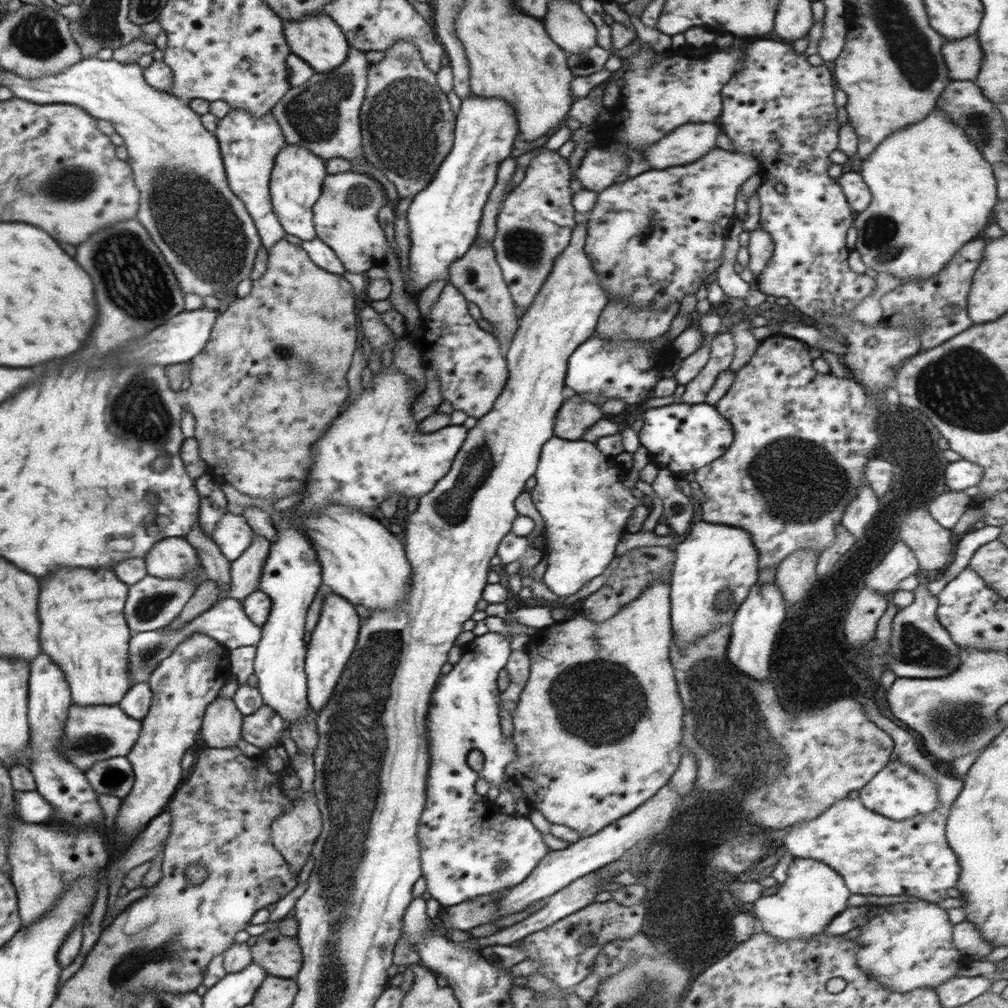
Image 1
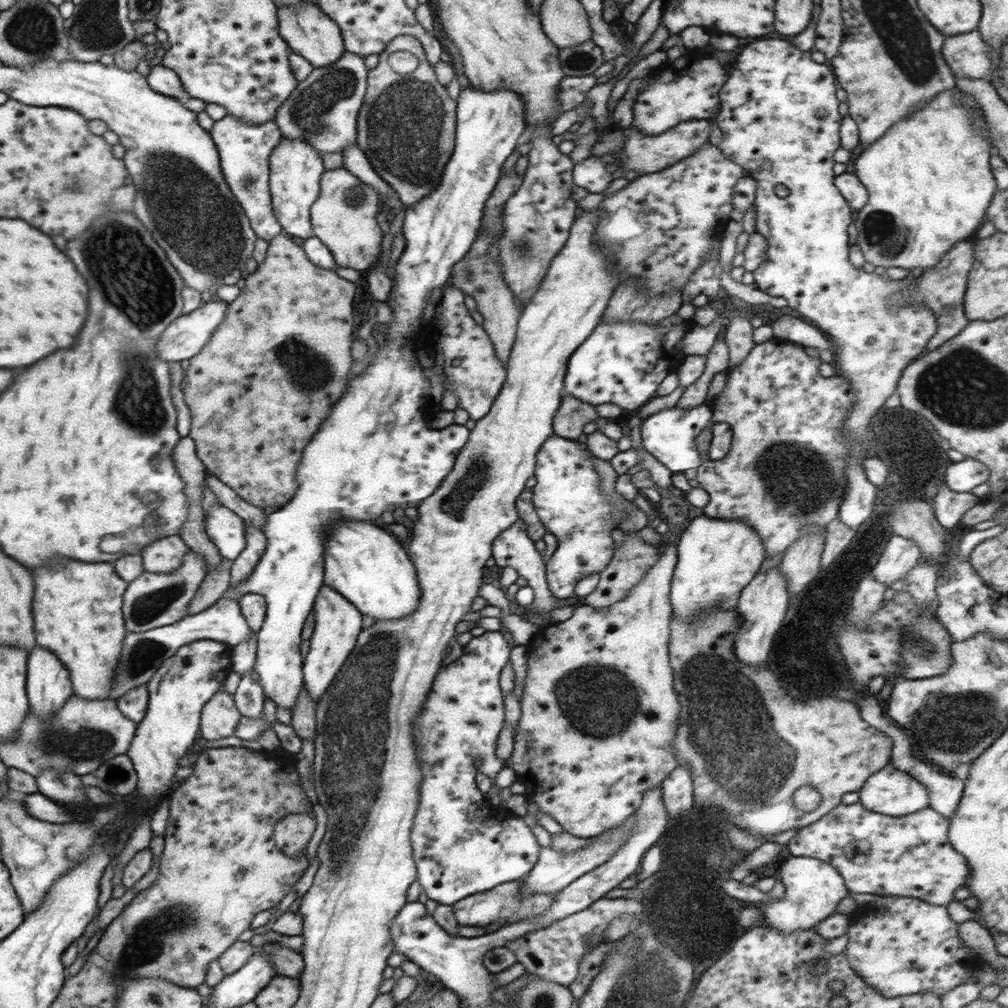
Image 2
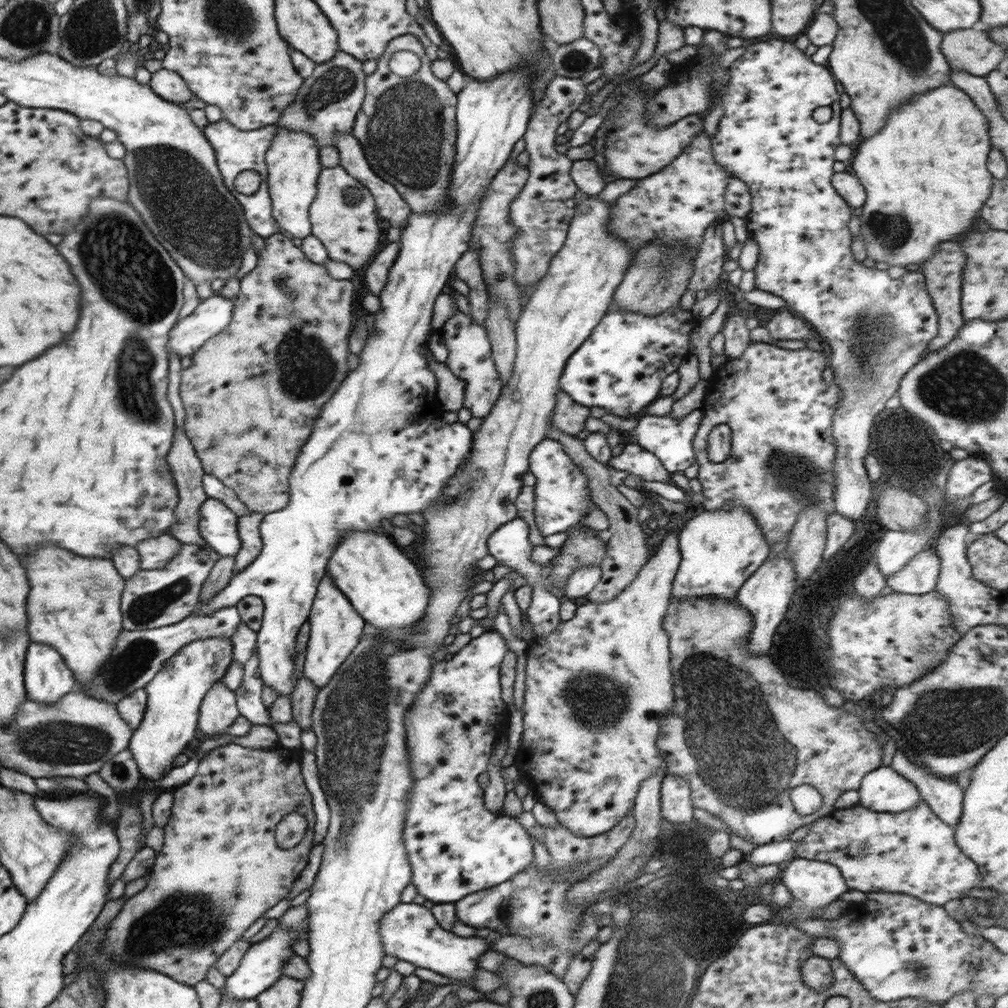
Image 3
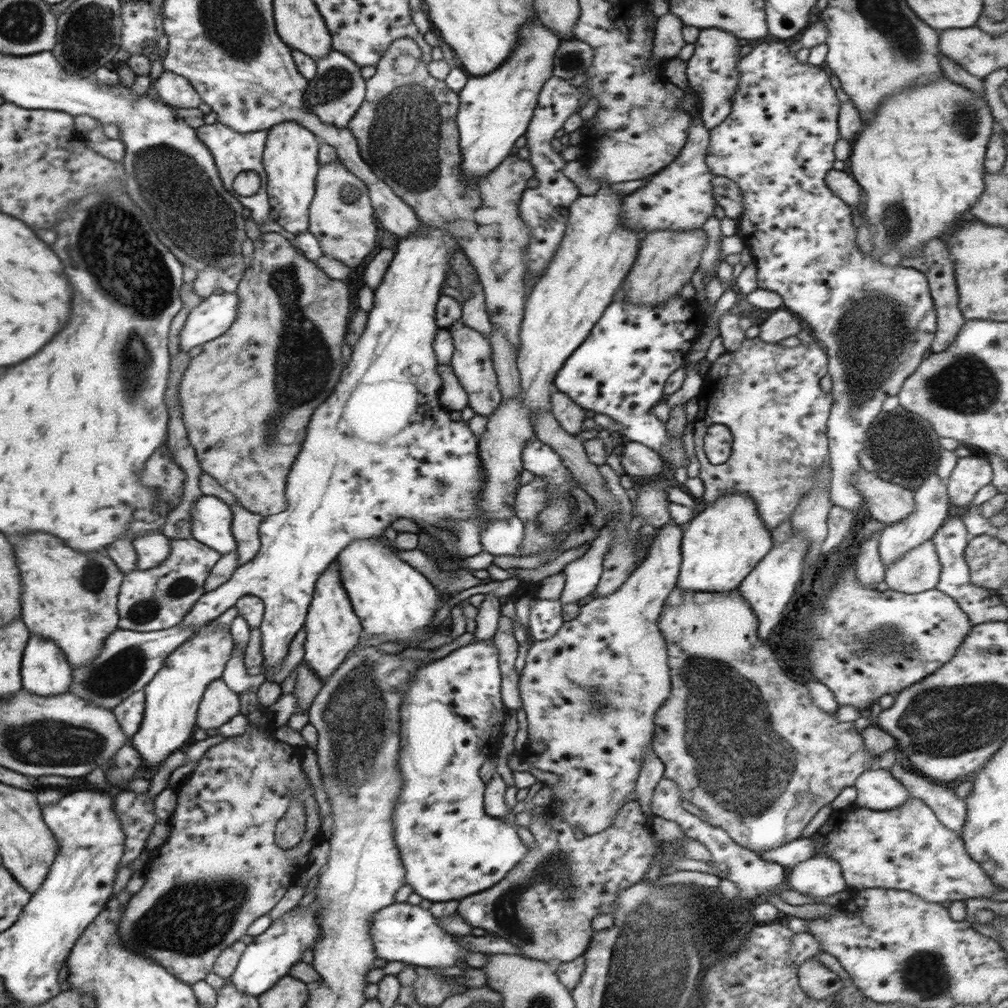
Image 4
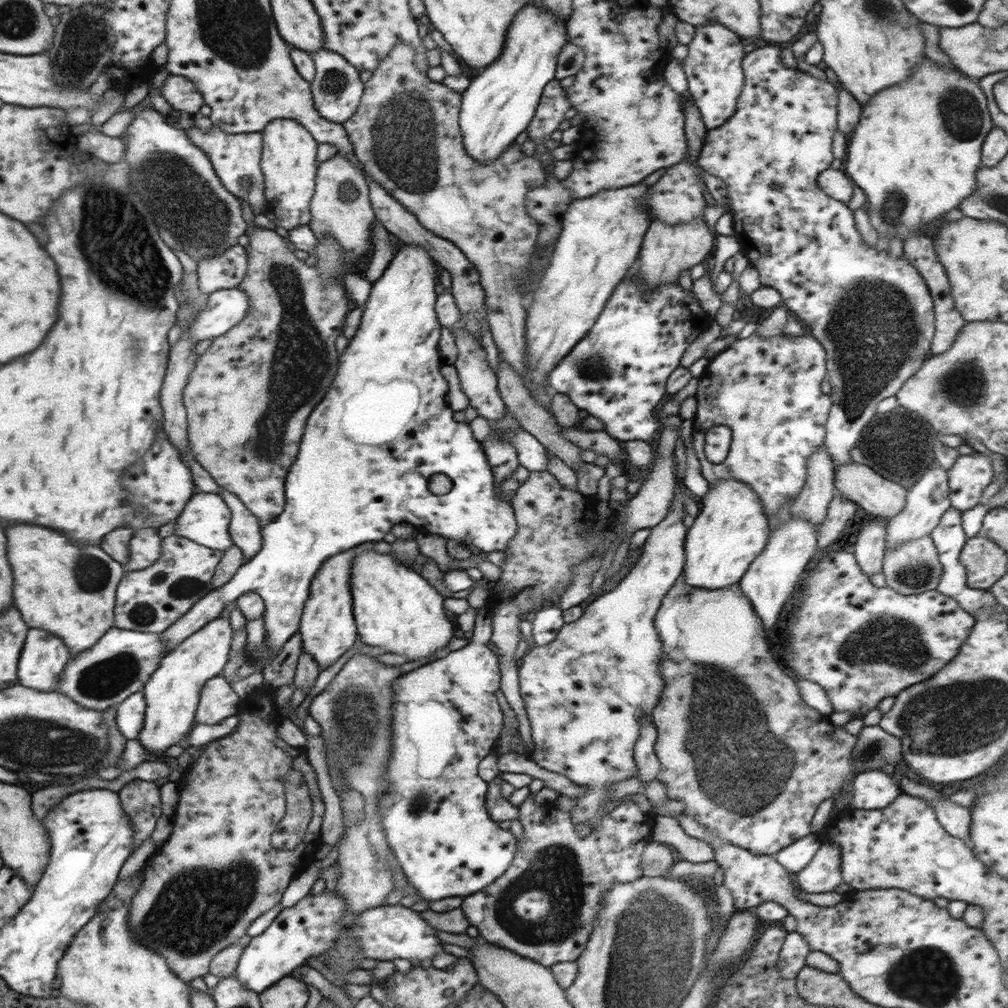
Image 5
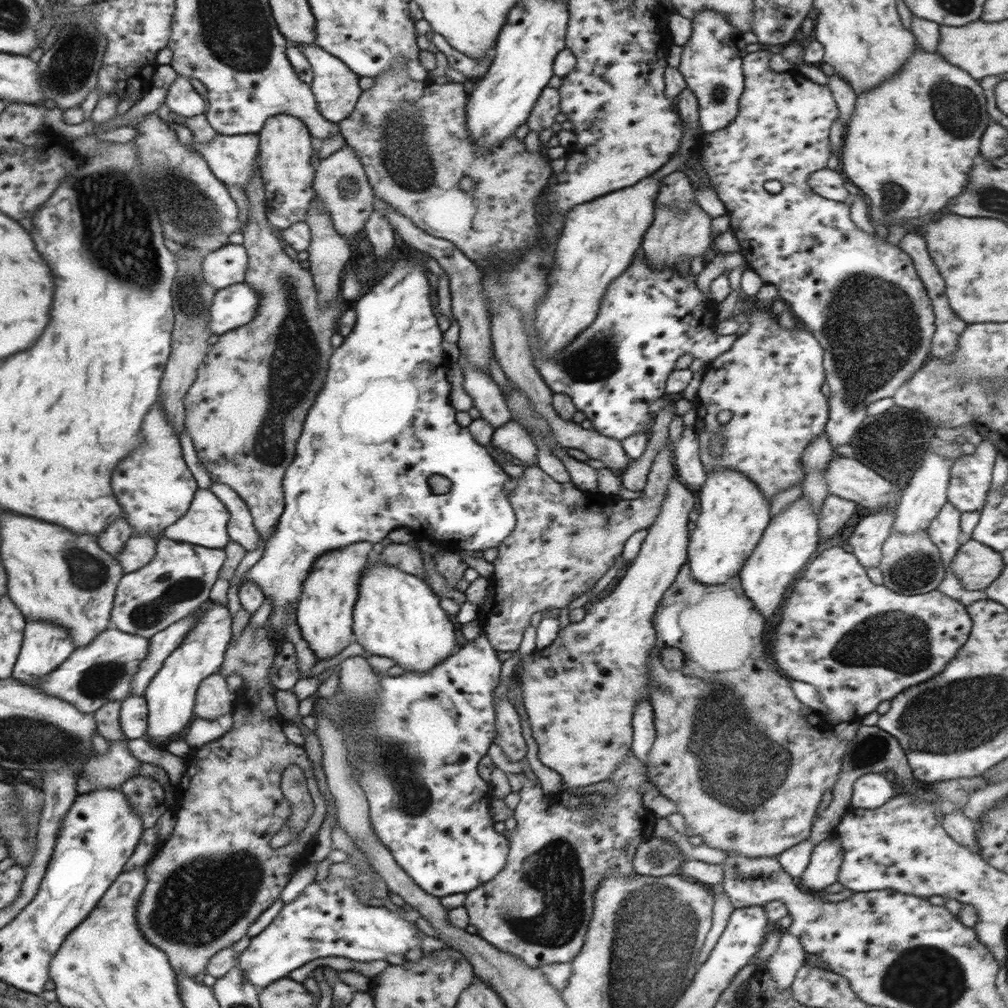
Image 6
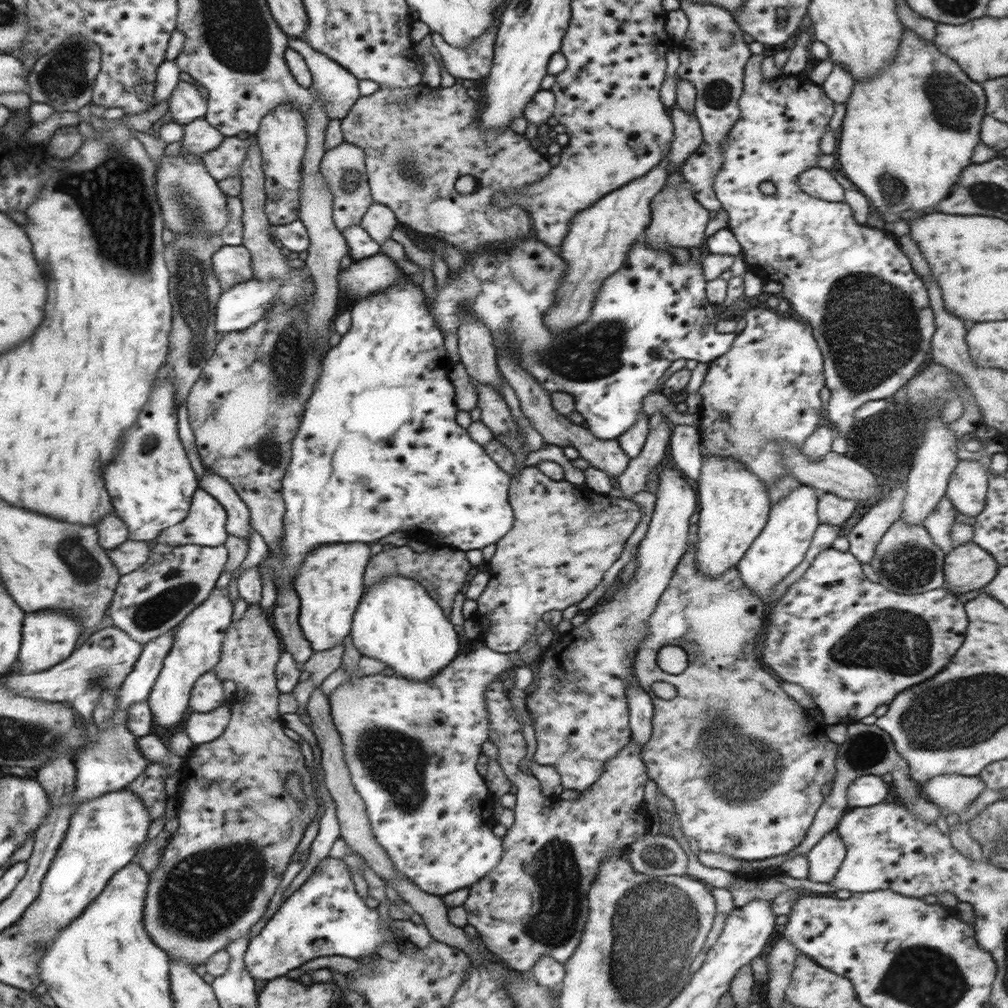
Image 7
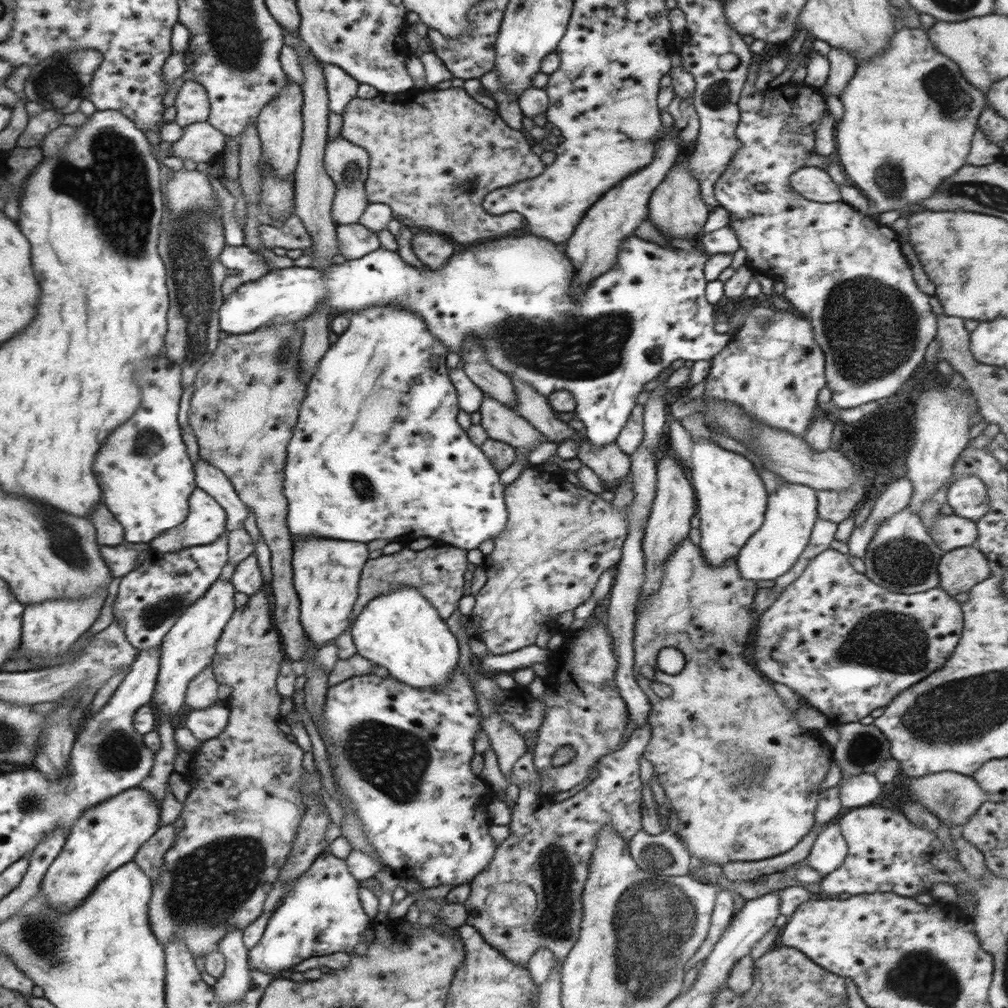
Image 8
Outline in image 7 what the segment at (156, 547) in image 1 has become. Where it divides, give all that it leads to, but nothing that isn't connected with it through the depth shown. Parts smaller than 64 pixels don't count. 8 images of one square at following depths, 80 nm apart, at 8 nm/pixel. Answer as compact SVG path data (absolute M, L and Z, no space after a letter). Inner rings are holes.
M126 540L113 548L106 550L110 560L118 569L121 576L140 568L149 559L150 551L153 548L153 543L150 541L144 542L143 540Z

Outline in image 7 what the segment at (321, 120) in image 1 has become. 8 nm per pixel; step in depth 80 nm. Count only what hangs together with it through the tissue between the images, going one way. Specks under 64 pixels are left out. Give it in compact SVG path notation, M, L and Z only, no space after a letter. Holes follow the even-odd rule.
M289 37L288 44L304 58L313 76L312 87L320 93L326 114L330 119L342 120L361 97L358 91L359 80L337 62L314 51L306 41Z

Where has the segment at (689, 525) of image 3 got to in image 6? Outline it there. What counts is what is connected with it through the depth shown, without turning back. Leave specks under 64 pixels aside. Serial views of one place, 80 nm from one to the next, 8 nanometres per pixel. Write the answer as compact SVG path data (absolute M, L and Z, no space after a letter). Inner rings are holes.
M729 467L706 474L706 480L695 492L696 501L701 506L700 514L695 521L696 528L689 533L687 560L694 580L705 585L727 585L734 575L738 575L744 561L756 550L765 528L771 519L769 500L760 492L756 483L746 478L741 472Z

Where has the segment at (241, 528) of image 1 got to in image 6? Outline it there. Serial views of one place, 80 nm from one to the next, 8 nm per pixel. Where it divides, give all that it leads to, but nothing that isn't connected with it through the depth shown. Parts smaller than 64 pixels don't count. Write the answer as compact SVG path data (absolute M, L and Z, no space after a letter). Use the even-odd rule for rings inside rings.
M198 488L189 509L162 537L206 548L223 549L231 540L227 533L229 512L210 490Z

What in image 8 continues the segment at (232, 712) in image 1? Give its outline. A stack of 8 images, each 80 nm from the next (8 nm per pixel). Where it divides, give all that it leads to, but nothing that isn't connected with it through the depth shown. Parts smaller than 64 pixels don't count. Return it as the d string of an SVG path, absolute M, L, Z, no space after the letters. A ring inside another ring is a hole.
M208 665L188 683L185 692L185 703L196 710L221 703L218 699L219 685L219 681L215 679L213 668Z

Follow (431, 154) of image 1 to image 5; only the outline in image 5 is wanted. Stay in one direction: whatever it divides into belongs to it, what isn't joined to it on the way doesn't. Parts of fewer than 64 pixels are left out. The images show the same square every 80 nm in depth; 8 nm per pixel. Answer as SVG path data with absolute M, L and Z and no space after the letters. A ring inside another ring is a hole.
M398 43L395 48L388 53L386 59L379 62L378 68L373 71L372 77L365 83L365 89L360 99L360 104L356 112L343 122L343 127L346 129L349 141L352 143L353 151L357 160L363 166L363 170L367 177L370 177L374 182L380 186L390 195L393 196L404 208L416 216L417 221L424 227L433 232L436 236L445 238L452 241L460 251L470 260L470 263L478 270L480 274L480 284L485 292L485 309L487 322L490 326L490 331L493 336L495 346L499 351L499 356L503 358L523 379L524 386L532 389L529 382L529 370L527 369L527 340L525 337L525 323L527 318L527 310L524 308L522 301L521 287L524 272L530 264L531 256L534 253L534 246L536 246L537 238L539 237L540 224L536 222L531 214L527 211L527 196L529 192L534 190L535 187L540 188L543 186L544 181L547 179L547 172L541 160L534 155L528 156L522 152L521 145L514 142L512 143L496 160L490 161L486 164L480 164L476 159L473 159L468 151L464 148L462 131L459 125L459 112L462 104L462 93L456 89L448 88L441 82L430 80L425 74L422 74L413 63L414 49L409 44Z

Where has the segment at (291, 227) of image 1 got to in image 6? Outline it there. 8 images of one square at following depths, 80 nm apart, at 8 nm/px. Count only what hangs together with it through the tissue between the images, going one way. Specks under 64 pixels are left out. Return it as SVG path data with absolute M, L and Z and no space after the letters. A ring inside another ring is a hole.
M292 115L266 119L259 136L258 168L265 186L265 213L274 228L285 229L307 219L309 202L315 196L315 167L311 164L313 138L309 128Z

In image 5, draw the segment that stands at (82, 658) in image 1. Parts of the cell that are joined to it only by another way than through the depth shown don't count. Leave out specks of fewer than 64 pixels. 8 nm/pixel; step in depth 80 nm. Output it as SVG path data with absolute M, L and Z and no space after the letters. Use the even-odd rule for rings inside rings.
M12 524L12 526L8 526L6 528L6 538L8 538L8 562L10 562L12 574L14 574L13 606L17 607L21 612L21 617L28 628L41 628L51 632L53 636L56 636L56 641L64 643L70 649L72 657L75 657L79 652L87 651L88 648L93 647L99 641L99 638L104 636L106 631L114 627L113 609L115 608L115 594L118 583L125 575L126 570L117 560L114 560L107 552L104 552L103 548L93 544L74 544L72 540L66 538L66 536L62 536L56 530L42 528L42 526L30 526L30 524Z

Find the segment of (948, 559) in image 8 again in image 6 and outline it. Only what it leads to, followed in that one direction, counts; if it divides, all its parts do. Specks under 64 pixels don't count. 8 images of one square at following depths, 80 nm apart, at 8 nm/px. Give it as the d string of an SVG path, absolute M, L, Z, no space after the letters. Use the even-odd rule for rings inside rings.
M976 539L962 542L951 562L951 570L970 591L984 591L1005 566L1000 553Z

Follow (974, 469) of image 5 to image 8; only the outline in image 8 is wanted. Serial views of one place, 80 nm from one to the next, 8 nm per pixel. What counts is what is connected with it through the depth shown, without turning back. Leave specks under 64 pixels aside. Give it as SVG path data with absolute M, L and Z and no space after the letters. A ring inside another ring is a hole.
M961 474L947 490L947 503L955 514L975 523L989 511L989 500L985 482L974 474Z

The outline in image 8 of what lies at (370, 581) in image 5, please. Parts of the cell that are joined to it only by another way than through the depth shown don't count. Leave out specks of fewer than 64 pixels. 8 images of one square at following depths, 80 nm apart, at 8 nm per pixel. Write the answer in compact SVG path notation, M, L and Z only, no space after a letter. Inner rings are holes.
M411 586L393 589L392 592L386 592L371 600L351 623L348 632L352 635L357 654L377 666L384 666L390 677L414 688L443 688L451 681L459 664L461 652L457 636L450 632L436 608Z

